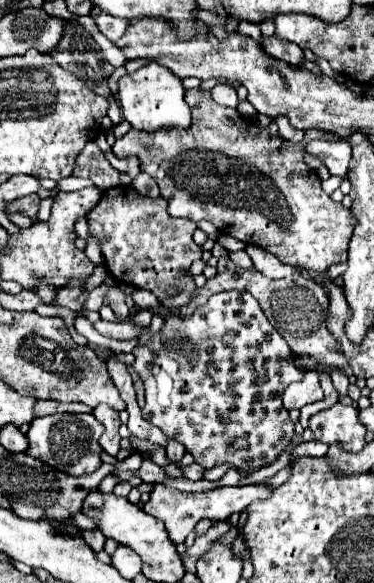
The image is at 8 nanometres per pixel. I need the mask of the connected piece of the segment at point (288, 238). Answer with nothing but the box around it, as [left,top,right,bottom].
[114,89,356,275]

